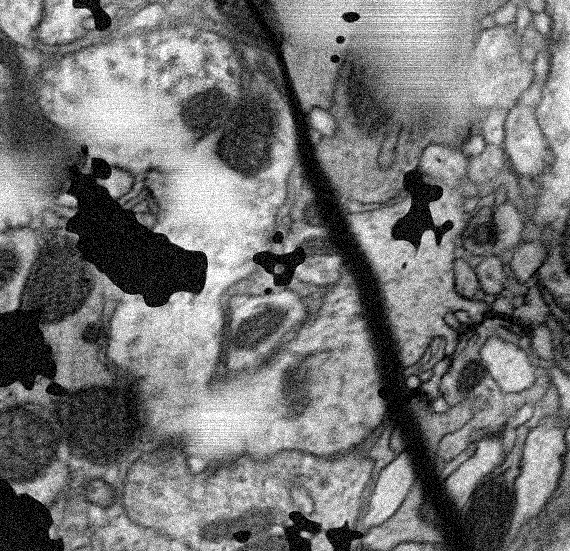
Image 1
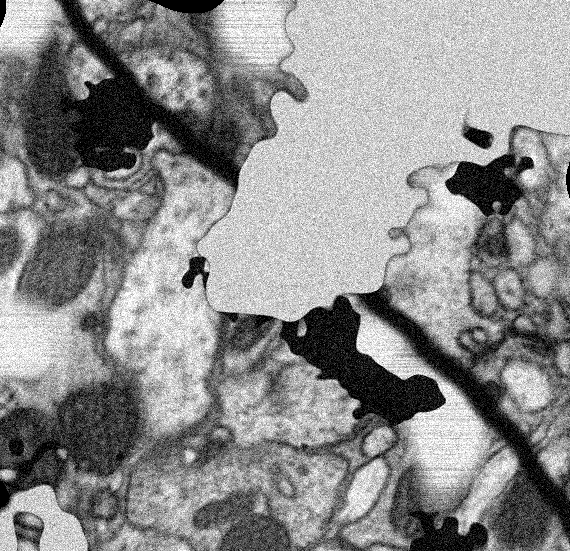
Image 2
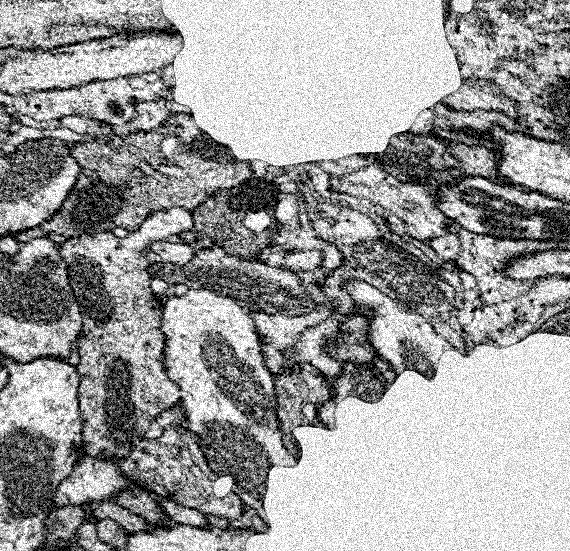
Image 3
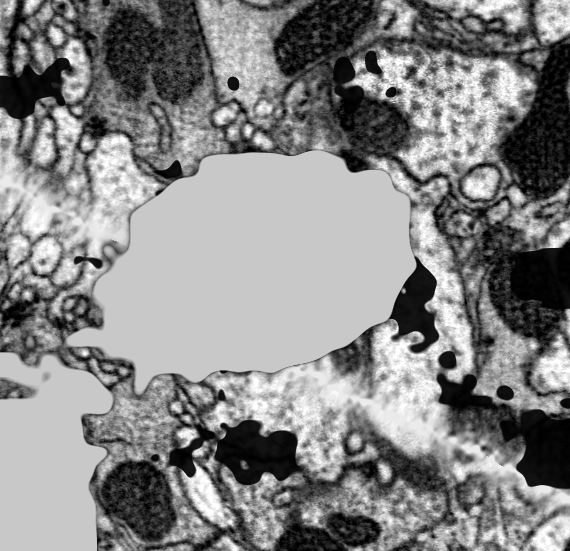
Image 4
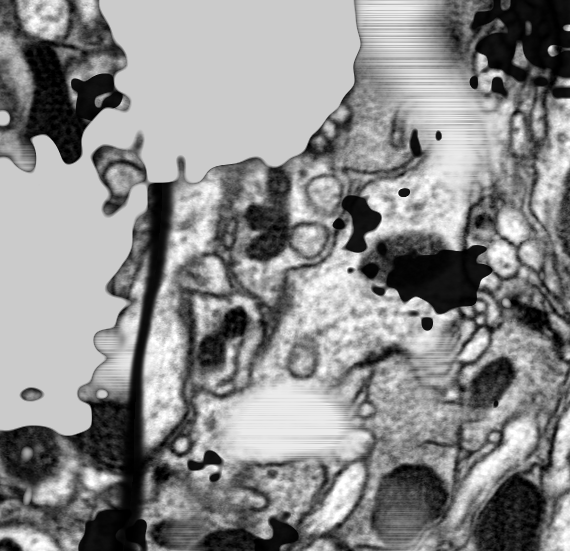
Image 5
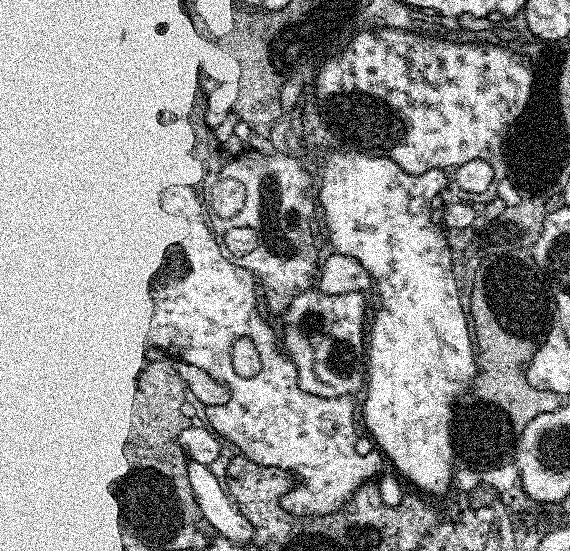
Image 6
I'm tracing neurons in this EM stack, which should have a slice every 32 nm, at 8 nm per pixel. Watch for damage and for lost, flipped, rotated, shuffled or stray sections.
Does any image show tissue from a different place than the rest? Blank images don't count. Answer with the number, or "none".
3

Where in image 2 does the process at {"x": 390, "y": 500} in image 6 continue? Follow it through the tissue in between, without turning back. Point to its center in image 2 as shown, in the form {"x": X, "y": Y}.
{"x": 190, "y": 456}

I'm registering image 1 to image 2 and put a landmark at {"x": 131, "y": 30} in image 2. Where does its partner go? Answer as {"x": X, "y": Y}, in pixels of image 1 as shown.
{"x": 146, "y": 15}

